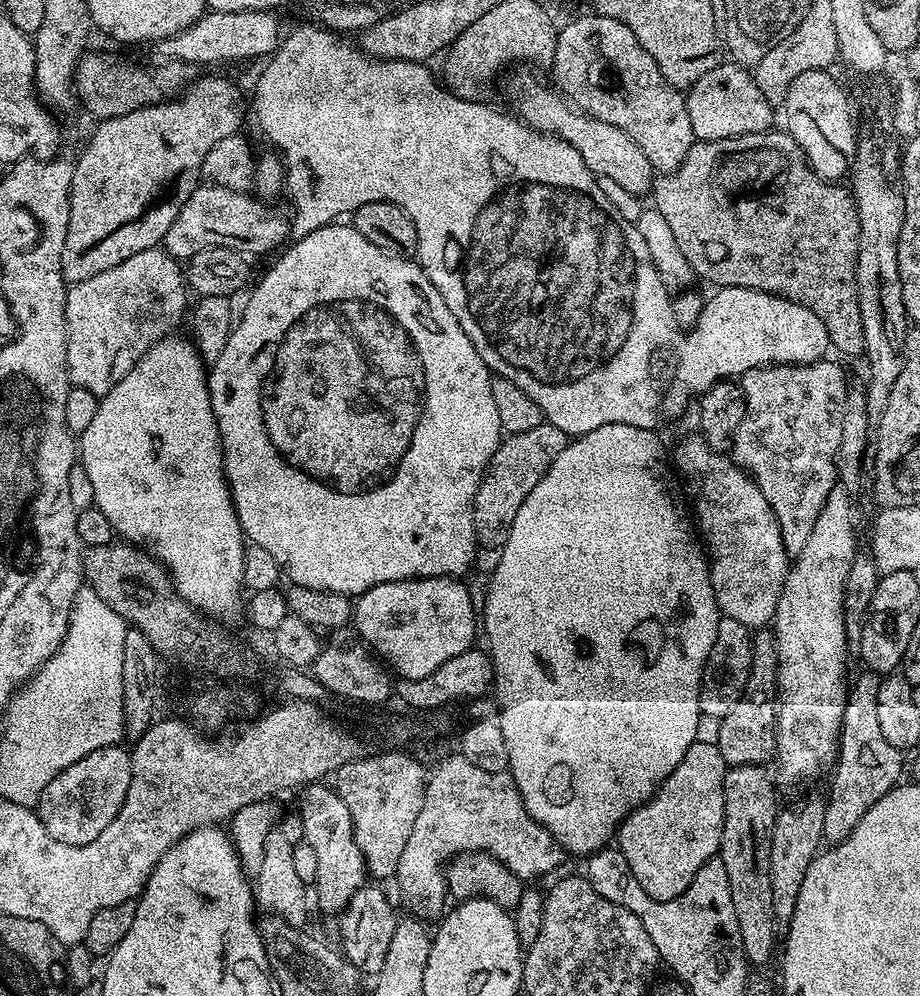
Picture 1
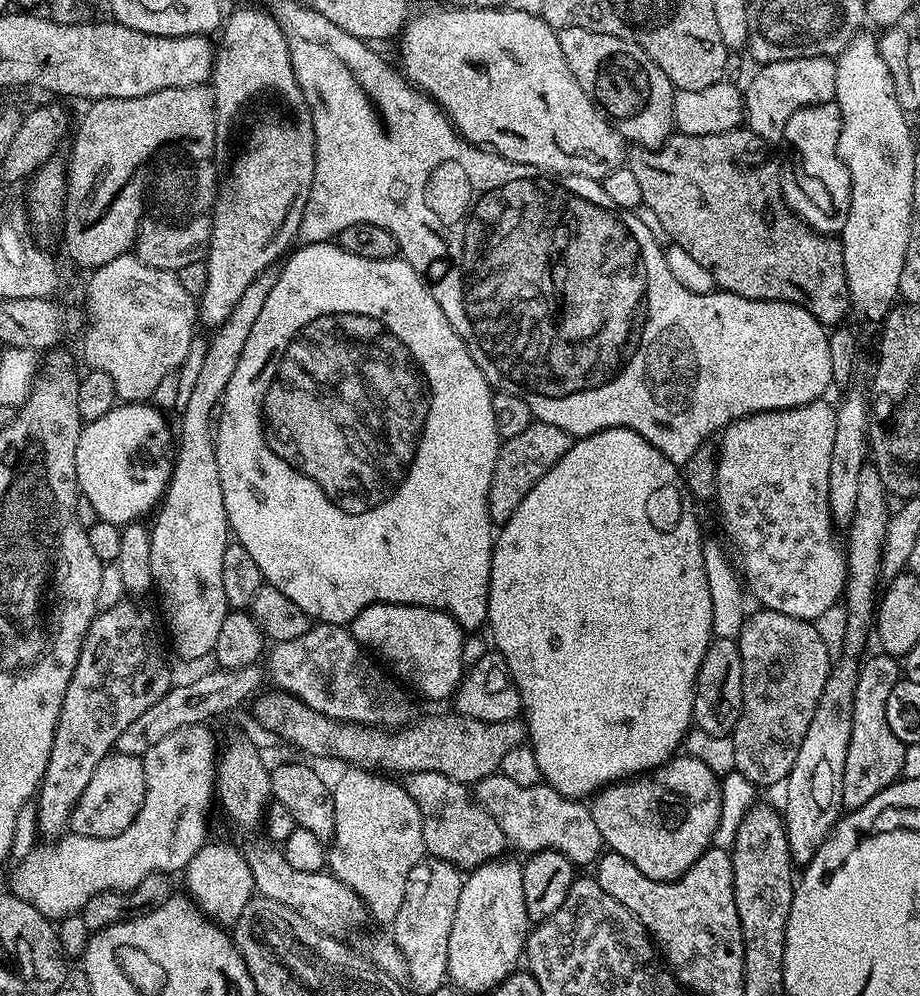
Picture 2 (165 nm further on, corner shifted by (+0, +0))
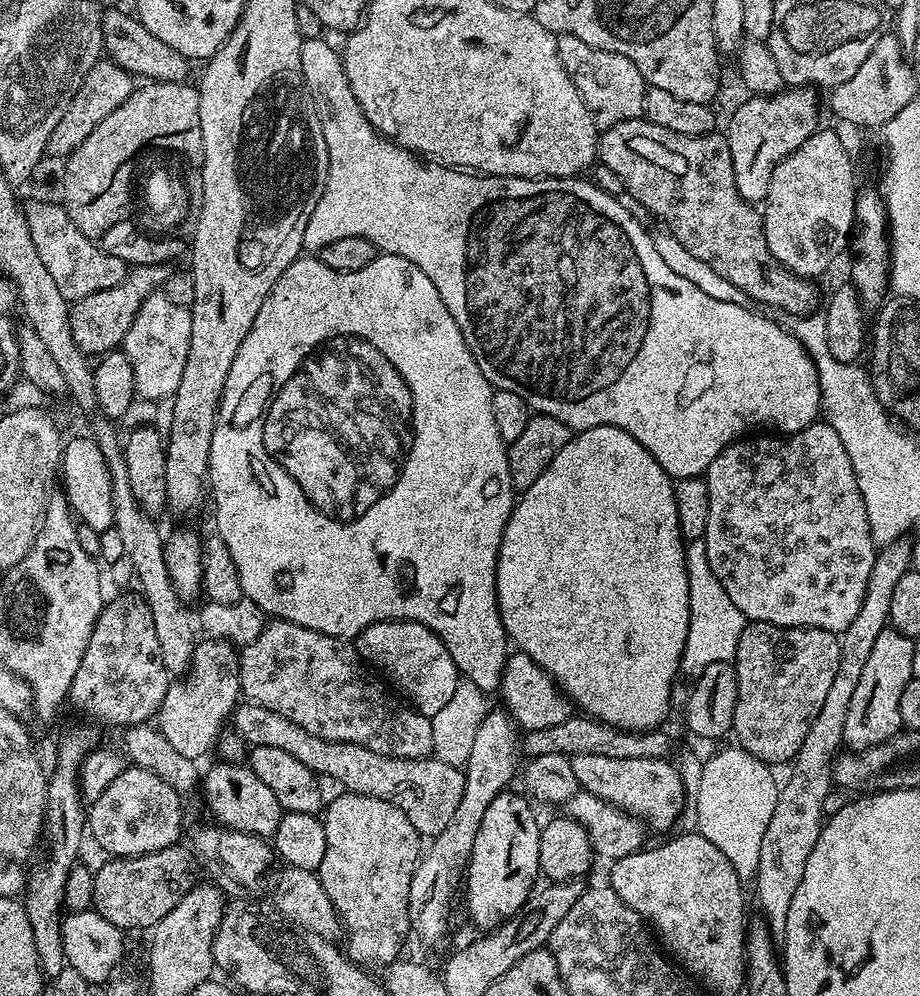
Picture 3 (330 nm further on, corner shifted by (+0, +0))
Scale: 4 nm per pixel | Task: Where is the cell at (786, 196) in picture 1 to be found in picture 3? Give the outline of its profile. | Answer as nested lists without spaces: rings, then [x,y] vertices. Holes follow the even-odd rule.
[[[647,118],[627,120],[599,133],[598,160],[614,170],[618,178],[622,178],[624,191],[638,198],[656,220],[660,219],[664,223],[661,225],[674,238],[678,238],[678,242],[682,242],[682,246],[690,250],[690,254],[694,254],[698,262],[706,262],[706,266],[710,266],[714,274],[722,274],[726,282],[738,286],[738,290],[742,290],[749,301],[757,300],[768,308],[781,308],[782,311],[789,312],[792,318],[811,316],[821,307],[822,296],[820,300],[819,290],[812,285],[815,283],[809,277],[794,274],[770,254],[766,246],[761,209],[744,200],[734,182],[734,162],[730,158],[727,135],[687,136],[674,134],[674,130],[652,124]]]

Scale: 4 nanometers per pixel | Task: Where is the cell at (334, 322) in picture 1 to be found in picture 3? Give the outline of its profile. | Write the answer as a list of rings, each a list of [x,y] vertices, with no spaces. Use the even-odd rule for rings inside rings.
[[[304,254],[297,258],[280,275],[278,282],[274,282],[266,302],[262,302],[262,310],[258,310],[258,318],[254,318],[254,326],[250,326],[250,334],[242,338],[242,346],[238,346],[238,354],[234,354],[234,366],[230,366],[230,374],[226,374],[224,393],[216,415],[214,438],[210,442],[210,462],[206,480],[210,485],[210,492],[212,488],[212,500],[216,503],[215,531],[226,542],[226,546],[230,546],[234,566],[238,566],[238,578],[242,578],[244,596],[252,600],[269,617],[294,622],[298,626],[306,626],[310,630],[318,630],[322,634],[330,634],[334,638],[349,642],[355,641],[356,636],[362,634],[362,630],[366,630],[366,626],[379,620],[413,620],[419,624],[425,624],[446,646],[450,658],[454,658],[457,673],[463,679],[474,682],[482,692],[495,693],[500,687],[504,663],[510,655],[508,632],[502,626],[500,607],[496,601],[496,563],[500,553],[502,534],[506,530],[506,522],[512,513],[514,489],[510,478],[508,450],[504,440],[498,434],[498,426],[494,426],[493,391],[492,385],[478,366],[476,356],[466,346],[466,338],[462,338],[462,330],[458,322],[454,322],[450,310],[446,310],[446,302],[442,302],[442,294],[438,294],[434,282],[430,282],[430,278],[426,278],[426,274],[422,274],[422,270],[414,266],[414,262],[401,256],[377,254],[374,262],[370,262],[370,266],[365,266],[362,270],[339,272],[330,270],[330,266],[326,266],[315,255]]]

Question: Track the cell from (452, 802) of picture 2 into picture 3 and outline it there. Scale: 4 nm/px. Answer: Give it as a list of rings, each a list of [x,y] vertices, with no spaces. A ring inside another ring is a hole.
[[[251,702],[237,703],[235,711],[230,717],[230,724],[236,727],[233,728],[235,735],[239,736],[245,745],[252,748],[275,746],[278,750],[286,750],[286,754],[298,758],[298,762],[302,762],[302,766],[306,766],[317,776],[330,774],[340,783],[343,791],[382,798],[386,802],[398,806],[408,813],[410,826],[414,826],[414,830],[420,833],[421,837],[431,838],[438,835],[442,830],[446,830],[448,817],[454,814],[454,810],[458,810],[458,802],[462,802],[462,794],[464,793],[463,771],[435,758],[425,758],[423,760],[390,758],[386,754],[374,754],[374,750],[366,750],[357,744],[343,744],[342,742],[323,740],[314,734],[310,734],[310,730],[302,730],[302,726],[298,726],[298,722],[290,722],[290,718],[282,718],[282,714],[274,714],[274,710],[266,710],[266,706]]]

